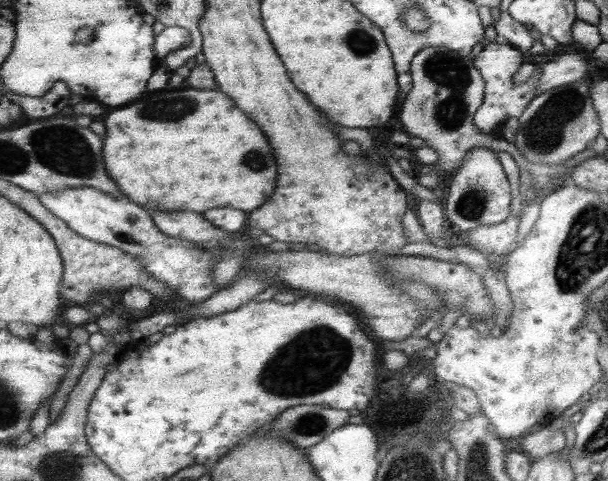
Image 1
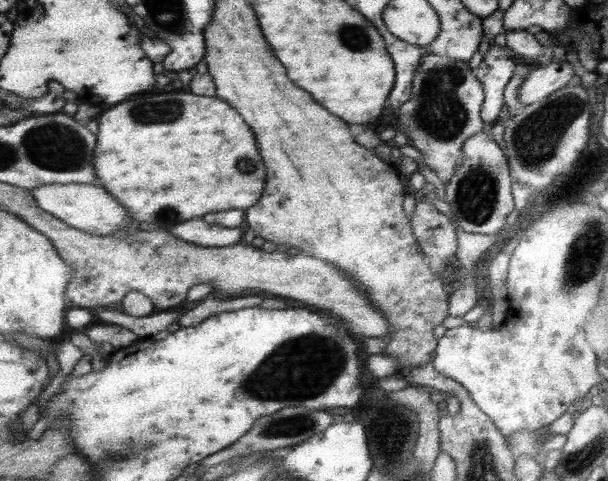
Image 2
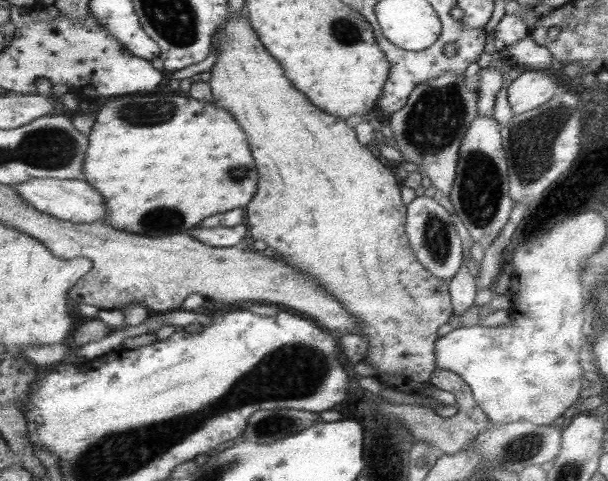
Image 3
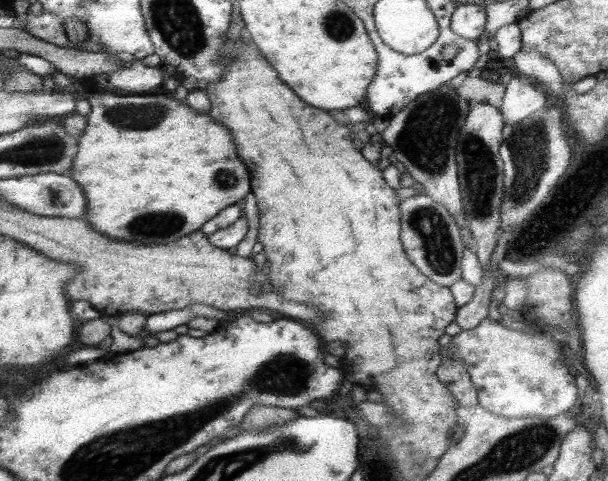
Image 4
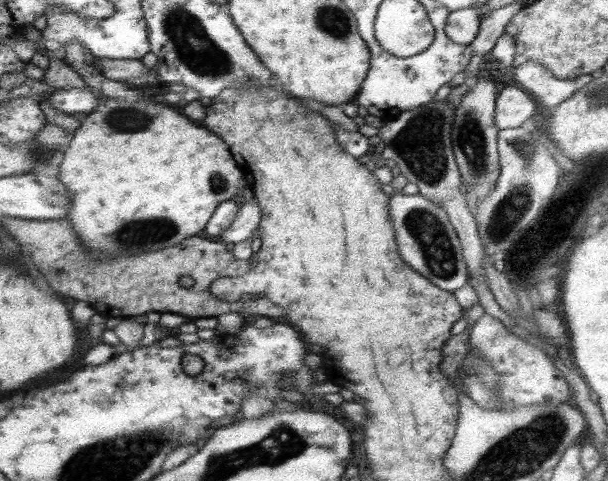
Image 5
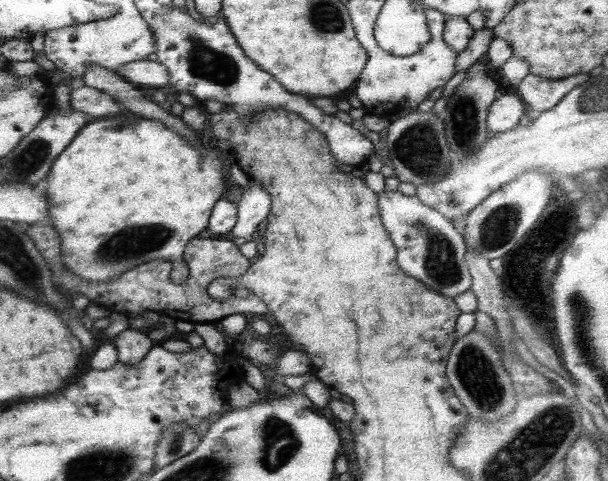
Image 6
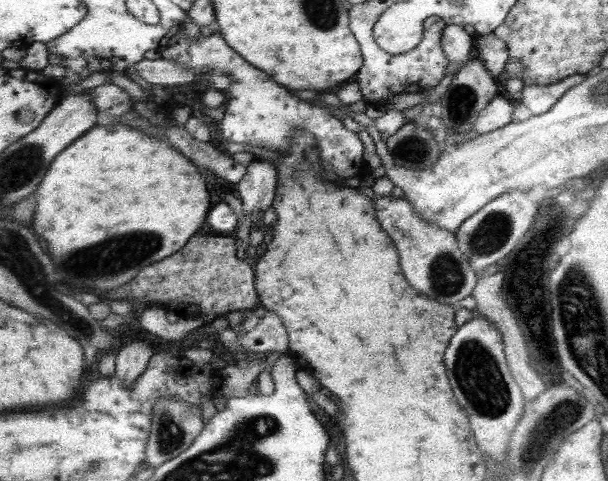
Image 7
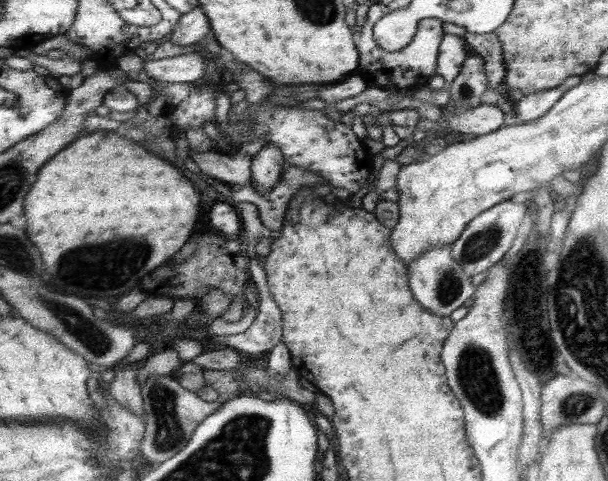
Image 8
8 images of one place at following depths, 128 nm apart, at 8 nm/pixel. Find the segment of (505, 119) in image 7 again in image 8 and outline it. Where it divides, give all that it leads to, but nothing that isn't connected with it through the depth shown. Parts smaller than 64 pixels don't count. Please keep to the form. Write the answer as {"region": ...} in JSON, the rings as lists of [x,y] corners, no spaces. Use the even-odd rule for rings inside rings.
{"region":[[[481,104],[476,108],[450,114],[441,108],[441,118],[448,123],[453,133],[475,134],[477,137],[496,132],[508,120],[499,106]]]}

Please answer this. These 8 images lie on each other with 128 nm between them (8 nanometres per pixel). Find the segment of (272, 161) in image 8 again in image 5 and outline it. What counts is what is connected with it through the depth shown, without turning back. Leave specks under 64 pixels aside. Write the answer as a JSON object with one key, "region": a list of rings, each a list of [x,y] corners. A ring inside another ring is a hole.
{"region":[[[256,197],[246,202],[244,201],[236,221],[217,239],[225,244],[233,245],[251,238],[260,227],[262,214],[263,209],[260,207]]]}

